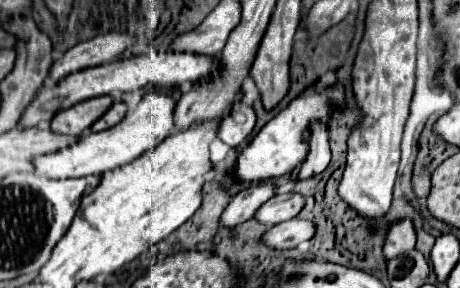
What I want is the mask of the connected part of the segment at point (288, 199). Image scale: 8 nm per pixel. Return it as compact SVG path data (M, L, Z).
M293 192L293 194L277 194L275 198L267 200L255 214L255 218L265 224L273 226L291 218L297 218L301 212L301 206L305 206L305 196Z

